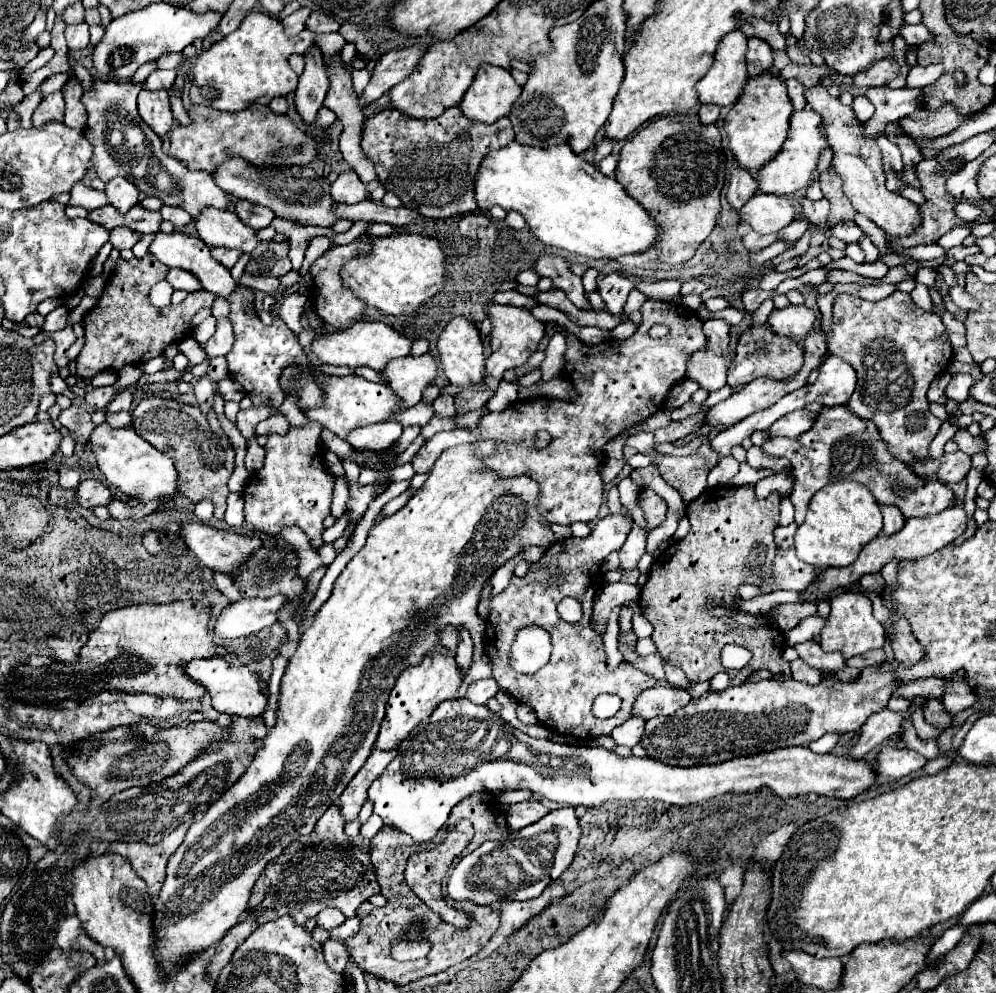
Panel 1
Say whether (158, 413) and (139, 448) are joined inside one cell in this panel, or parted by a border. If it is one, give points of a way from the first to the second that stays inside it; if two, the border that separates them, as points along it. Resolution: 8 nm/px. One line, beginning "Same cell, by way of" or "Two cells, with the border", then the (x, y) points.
Two cells, with the border (131, 425), (138, 436), (144, 438), (154, 448), (167, 454), (174, 460), (179, 472), (179, 489)

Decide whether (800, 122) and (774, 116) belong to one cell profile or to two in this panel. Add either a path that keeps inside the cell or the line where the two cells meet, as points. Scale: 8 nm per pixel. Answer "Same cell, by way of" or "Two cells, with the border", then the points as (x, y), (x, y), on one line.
Two cells, with the border (754, 175), (768, 164), (769, 161), (776, 159), (778, 152), (780, 152), (784, 142), (788, 139), (790, 118), (795, 111)

